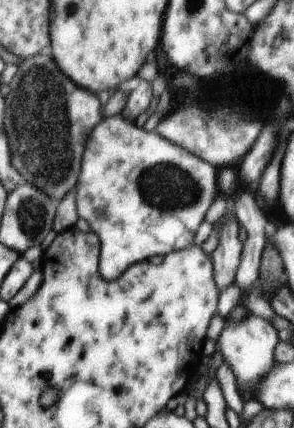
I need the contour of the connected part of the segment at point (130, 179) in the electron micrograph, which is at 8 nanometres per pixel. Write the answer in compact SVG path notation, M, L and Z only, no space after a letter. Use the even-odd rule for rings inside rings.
M121 116L99 120L97 128L93 126L91 132L93 136L89 136L89 144L85 146L80 160L79 182L73 188L73 194L77 216L88 222L91 231L100 239L100 275L105 280L115 280L132 264L193 246L193 234L203 222L203 214L217 194L215 168L199 156L193 156L188 149L185 152L185 148L167 142L159 132L139 130L134 123L123 122ZM89 170L91 202L101 210L103 216L89 216Z

